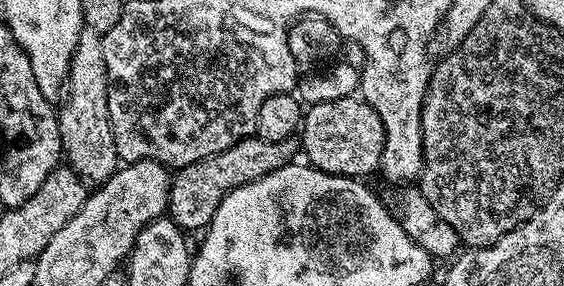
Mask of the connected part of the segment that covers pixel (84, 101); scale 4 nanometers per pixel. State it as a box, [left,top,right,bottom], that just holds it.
[57,31,121,183]

